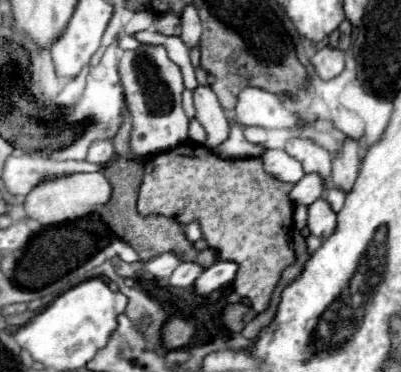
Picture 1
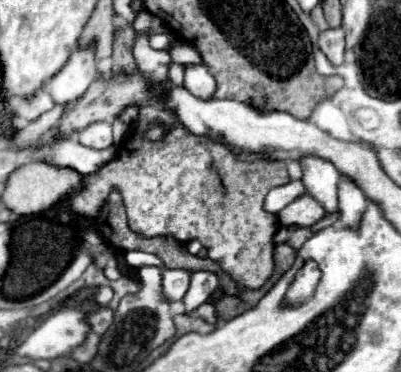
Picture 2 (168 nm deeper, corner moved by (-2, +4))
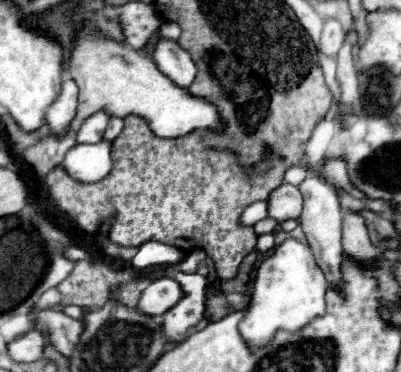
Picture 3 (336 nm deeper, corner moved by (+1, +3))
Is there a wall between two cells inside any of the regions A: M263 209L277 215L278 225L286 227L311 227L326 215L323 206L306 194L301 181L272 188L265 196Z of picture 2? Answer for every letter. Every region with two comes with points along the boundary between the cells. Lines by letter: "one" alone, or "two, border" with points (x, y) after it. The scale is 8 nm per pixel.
A: two, border (305, 194), (302, 193), (295, 197), (276, 214)

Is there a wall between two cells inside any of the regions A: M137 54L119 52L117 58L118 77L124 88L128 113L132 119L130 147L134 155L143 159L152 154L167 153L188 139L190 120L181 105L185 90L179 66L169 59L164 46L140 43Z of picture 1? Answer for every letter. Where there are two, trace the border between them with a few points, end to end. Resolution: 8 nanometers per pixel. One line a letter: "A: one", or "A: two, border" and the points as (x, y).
A: one

